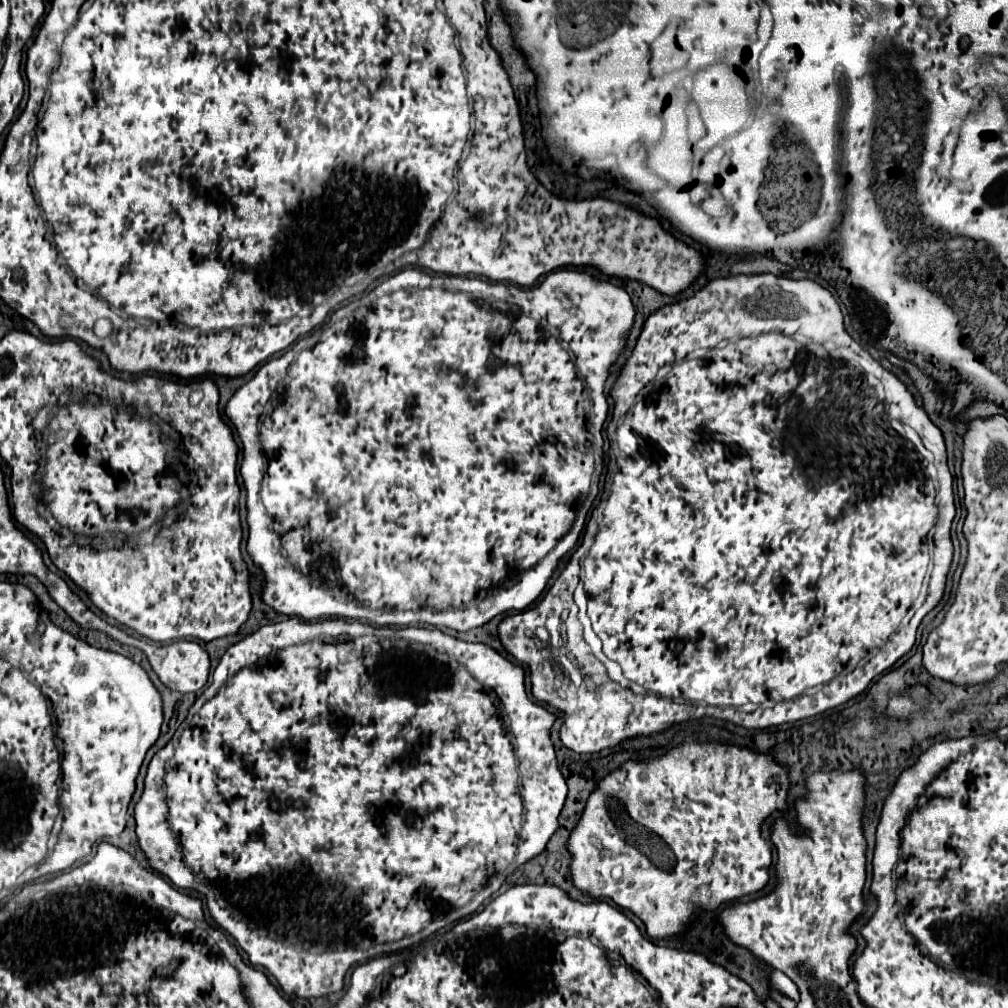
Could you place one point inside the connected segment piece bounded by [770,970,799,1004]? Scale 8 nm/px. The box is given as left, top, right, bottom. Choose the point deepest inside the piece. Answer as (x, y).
(781, 982)

